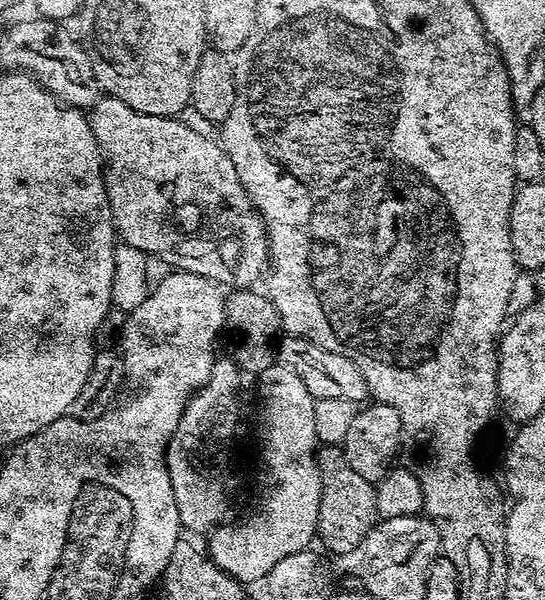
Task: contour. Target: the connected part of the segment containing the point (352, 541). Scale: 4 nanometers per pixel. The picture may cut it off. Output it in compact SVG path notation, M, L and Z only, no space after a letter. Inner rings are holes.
M324 444L318 450L318 469L320 470L320 514L318 515L317 539L330 552L346 556L349 552L357 553L362 547L364 538L374 529L380 517L376 510L375 485L369 480L360 478L352 466L348 466L345 447L336 444Z

